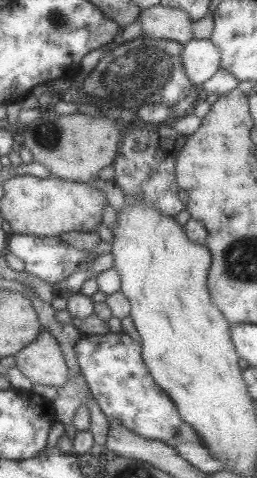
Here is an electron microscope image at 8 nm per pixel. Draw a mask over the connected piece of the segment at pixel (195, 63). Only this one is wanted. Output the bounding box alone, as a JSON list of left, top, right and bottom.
[181,39,221,85]

